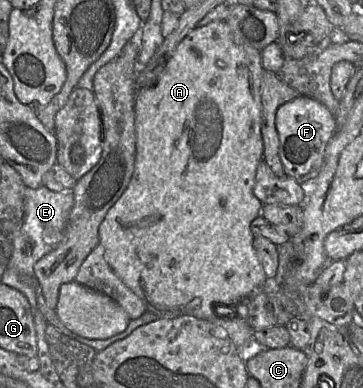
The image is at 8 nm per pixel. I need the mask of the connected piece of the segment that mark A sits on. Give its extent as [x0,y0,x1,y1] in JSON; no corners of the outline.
[99,21,267,353]

